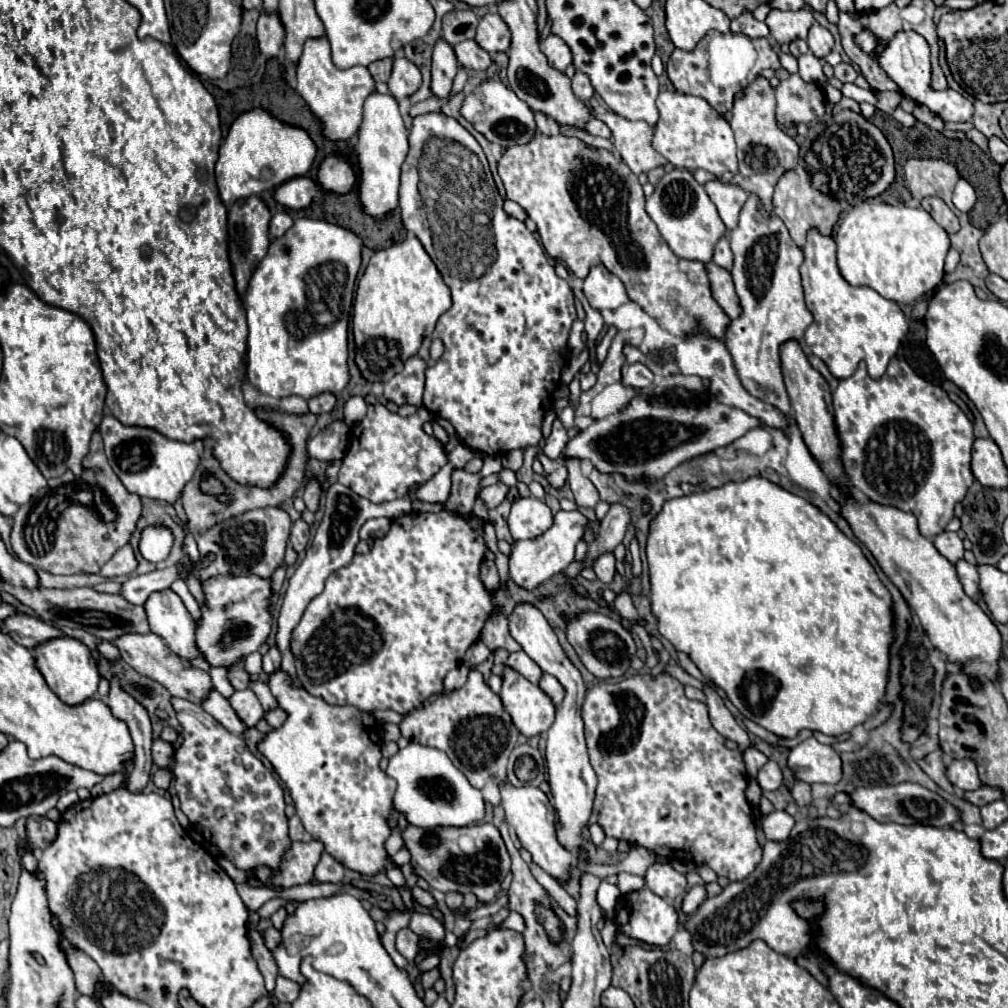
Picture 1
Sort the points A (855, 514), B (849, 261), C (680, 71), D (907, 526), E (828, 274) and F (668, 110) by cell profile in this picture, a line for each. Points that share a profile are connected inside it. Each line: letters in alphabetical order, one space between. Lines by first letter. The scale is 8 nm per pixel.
A D
B
C
E
F

